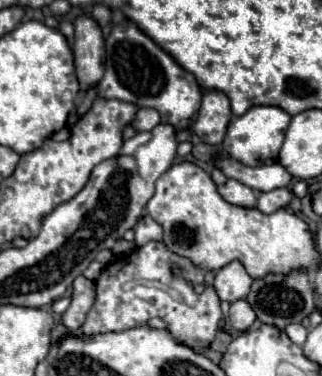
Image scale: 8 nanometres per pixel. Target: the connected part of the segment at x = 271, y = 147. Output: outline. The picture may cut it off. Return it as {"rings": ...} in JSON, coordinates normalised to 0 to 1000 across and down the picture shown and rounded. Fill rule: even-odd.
{"rings":[[[780,285],[761,306],[717,316],[699,370],[686,380],[686,396],[705,412],[780,444],[823,439],[823,434],[860,434],[860,412],[873,402],[873,380],[885,370],[898,322],[904,322],[904,306],[879,295],[873,285]]]}

